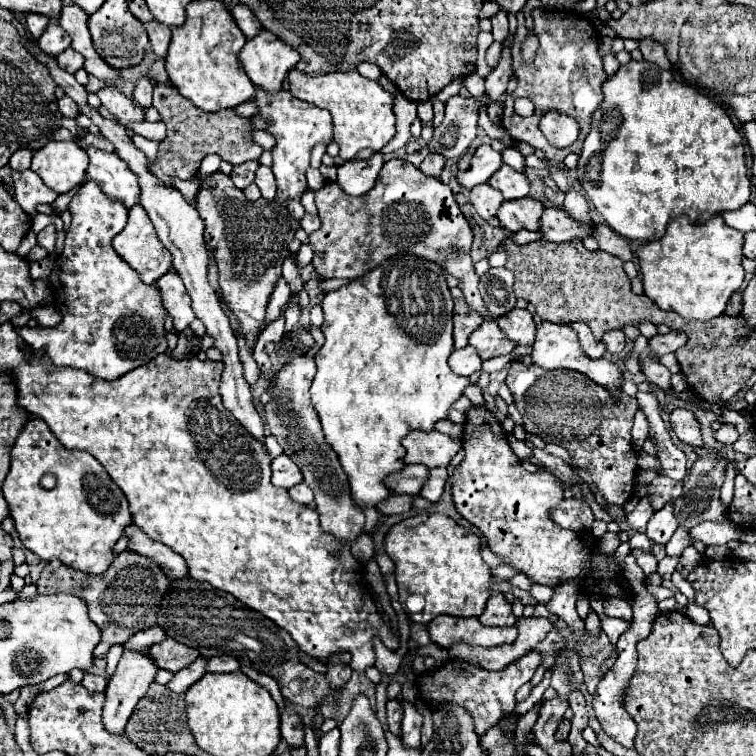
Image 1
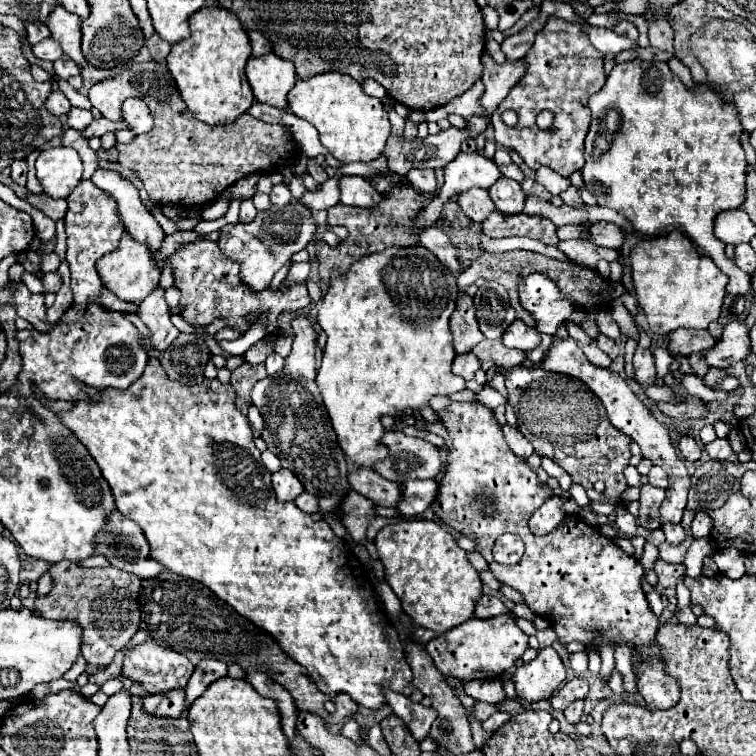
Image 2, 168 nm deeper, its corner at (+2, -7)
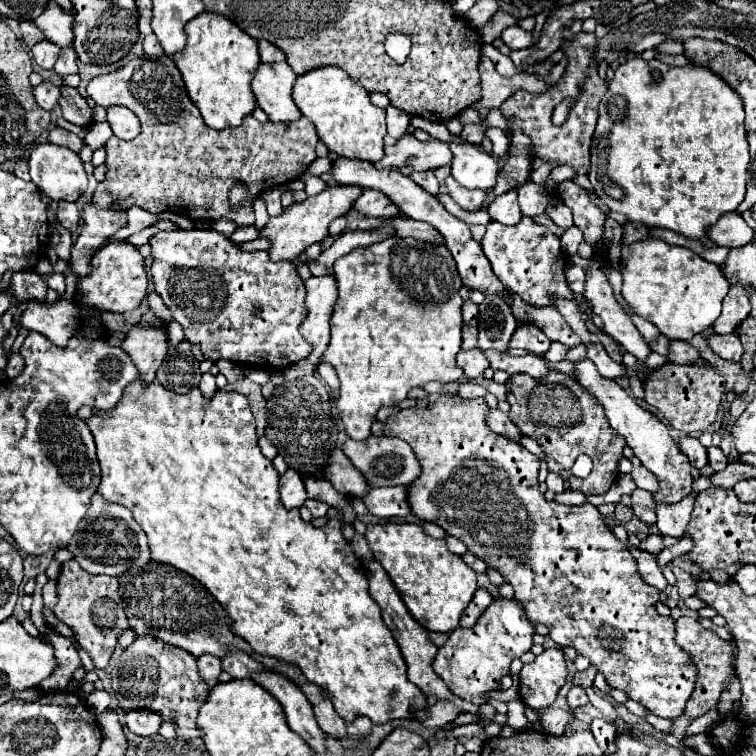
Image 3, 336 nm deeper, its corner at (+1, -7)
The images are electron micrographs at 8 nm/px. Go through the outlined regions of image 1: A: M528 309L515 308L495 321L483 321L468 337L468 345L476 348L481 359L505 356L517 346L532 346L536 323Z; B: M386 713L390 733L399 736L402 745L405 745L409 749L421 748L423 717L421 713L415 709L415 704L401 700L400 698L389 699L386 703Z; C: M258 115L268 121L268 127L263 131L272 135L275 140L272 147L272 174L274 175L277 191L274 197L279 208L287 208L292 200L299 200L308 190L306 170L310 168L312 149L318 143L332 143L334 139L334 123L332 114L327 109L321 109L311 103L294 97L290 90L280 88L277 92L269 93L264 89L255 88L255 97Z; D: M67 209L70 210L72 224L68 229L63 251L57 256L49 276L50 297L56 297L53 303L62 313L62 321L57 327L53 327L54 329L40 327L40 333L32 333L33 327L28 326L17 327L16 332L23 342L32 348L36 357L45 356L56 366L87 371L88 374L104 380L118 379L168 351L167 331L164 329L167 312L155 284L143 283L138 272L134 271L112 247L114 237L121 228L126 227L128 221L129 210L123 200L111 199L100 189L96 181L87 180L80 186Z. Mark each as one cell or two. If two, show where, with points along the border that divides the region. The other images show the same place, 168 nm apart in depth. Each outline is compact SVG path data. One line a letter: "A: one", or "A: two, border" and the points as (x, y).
A: two, border (495, 319), (497, 326), (516, 346)
B: two, border (402, 700), (401, 718), (399, 735)
C: one
D: one

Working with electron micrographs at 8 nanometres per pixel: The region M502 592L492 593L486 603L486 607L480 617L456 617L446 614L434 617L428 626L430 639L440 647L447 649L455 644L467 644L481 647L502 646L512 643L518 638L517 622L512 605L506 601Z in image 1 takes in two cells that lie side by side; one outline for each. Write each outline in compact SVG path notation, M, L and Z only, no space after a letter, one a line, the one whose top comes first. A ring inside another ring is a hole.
M502 592L492 593L486 607L478 617L480 624L486 627L512 627L517 622L512 605L506 601Z
M446 614L430 621L428 632L433 643L447 649L455 644L481 647L502 646L518 638L516 626L486 627L477 617L456 617Z

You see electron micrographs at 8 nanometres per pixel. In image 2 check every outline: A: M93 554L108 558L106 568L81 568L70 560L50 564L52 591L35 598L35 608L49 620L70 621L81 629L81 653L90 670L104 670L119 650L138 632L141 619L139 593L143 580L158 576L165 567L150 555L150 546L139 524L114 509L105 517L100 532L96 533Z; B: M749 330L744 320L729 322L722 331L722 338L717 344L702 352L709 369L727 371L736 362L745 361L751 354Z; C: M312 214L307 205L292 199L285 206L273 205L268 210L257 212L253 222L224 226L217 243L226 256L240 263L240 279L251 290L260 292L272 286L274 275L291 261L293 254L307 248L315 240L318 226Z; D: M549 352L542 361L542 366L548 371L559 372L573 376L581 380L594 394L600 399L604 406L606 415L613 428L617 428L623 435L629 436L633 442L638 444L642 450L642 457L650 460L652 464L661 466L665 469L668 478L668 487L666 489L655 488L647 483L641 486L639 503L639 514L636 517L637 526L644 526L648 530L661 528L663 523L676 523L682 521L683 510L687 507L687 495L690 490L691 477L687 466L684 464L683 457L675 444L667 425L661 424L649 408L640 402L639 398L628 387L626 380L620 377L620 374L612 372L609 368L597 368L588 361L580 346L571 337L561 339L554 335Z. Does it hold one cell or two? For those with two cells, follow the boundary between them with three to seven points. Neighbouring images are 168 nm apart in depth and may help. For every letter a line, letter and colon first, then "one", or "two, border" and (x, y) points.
A: two, border (110, 566), (131, 572), (143, 579)
B: one
C: one
D: two, border (665, 489), (664, 499), (658, 509), (662, 523)

